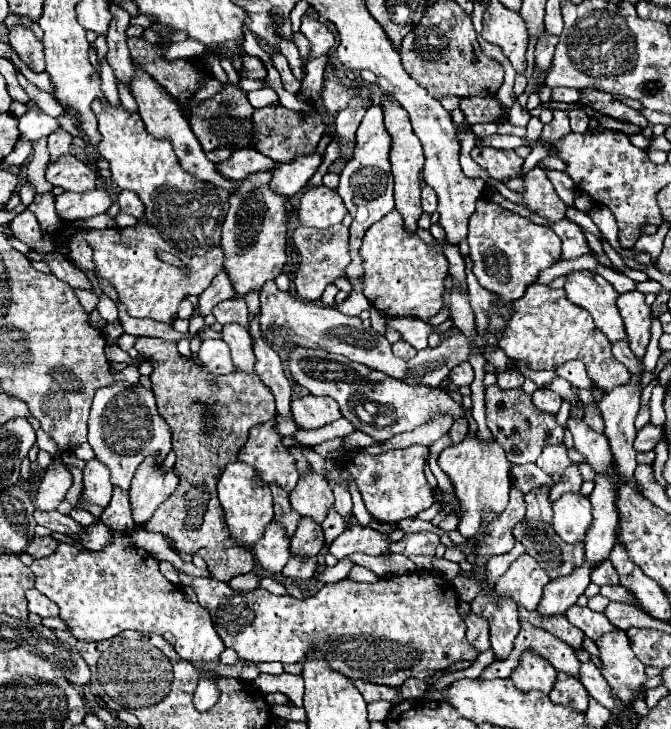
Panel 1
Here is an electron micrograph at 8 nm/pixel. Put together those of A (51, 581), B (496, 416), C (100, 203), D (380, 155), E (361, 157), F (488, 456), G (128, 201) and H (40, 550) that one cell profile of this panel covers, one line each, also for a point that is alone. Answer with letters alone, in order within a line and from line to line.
A
B
C
D E
F
G
H

